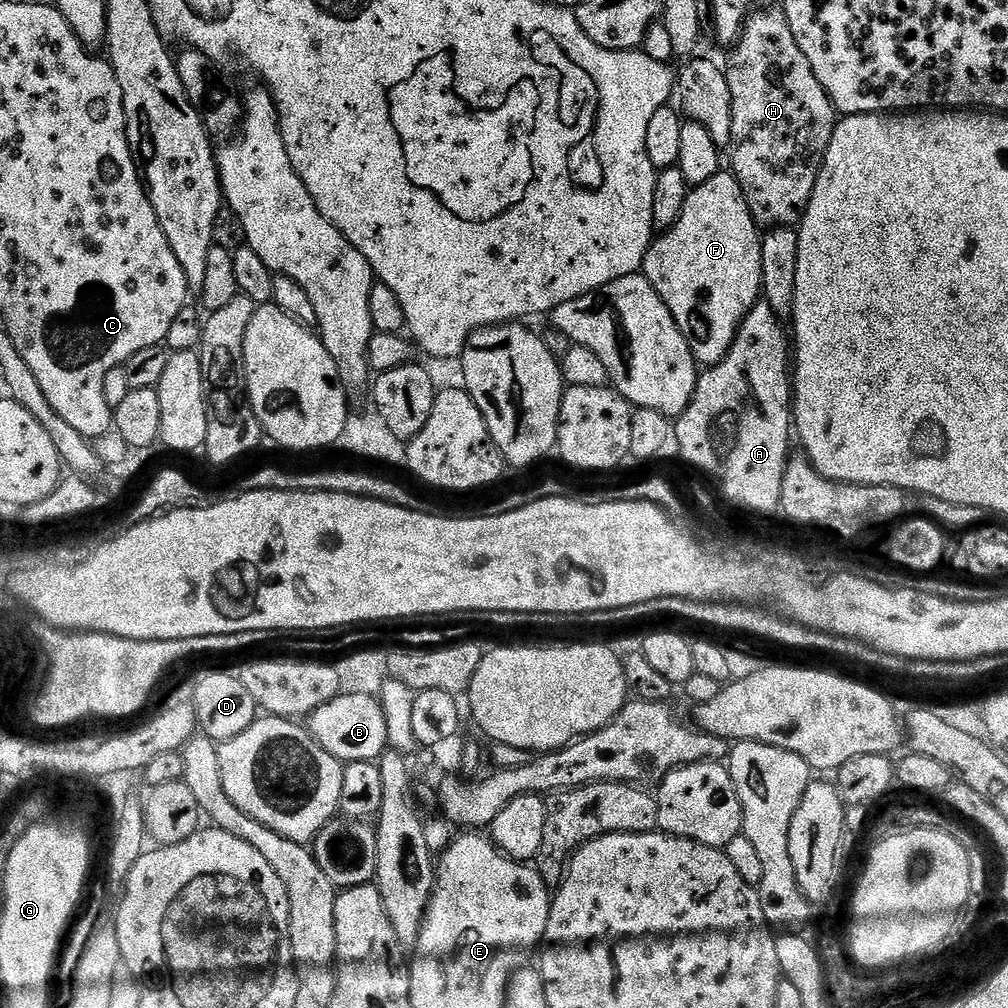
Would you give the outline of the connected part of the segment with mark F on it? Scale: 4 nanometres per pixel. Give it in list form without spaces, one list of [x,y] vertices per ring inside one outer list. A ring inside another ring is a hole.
[[[722,170],[710,182],[695,185],[682,206],[682,214],[672,228],[667,229],[648,246],[642,273],[669,307],[678,330],[685,335],[697,365],[711,366],[722,362],[738,334],[740,324],[761,299],[762,239],[761,229],[746,206],[744,191],[731,171]]]

